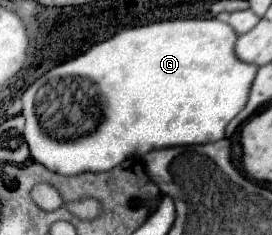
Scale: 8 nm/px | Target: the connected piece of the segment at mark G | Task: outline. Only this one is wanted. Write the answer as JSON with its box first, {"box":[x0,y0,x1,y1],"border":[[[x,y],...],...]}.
{"box":[22,19,256,175],"border":[[[176,19],[122,29],[114,37],[92,45],[86,53],[60,63],[38,77],[22,93],[26,119],[24,139],[32,159],[58,175],[110,171],[128,157],[142,157],[154,149],[204,145],[224,139],[224,129],[248,101],[256,65],[242,65],[232,53],[236,33],[218,19]]]}

